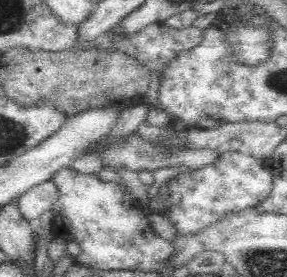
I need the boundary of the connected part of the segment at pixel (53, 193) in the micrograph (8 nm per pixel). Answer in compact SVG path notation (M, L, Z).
M52 179L44 181L26 191L16 204L20 213L28 220L38 219L42 213L49 211L60 197L60 191Z

